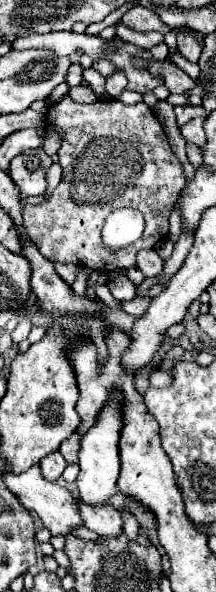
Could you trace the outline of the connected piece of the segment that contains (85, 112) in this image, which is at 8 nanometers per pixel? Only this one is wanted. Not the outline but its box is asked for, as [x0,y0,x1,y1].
[24,96,186,272]

